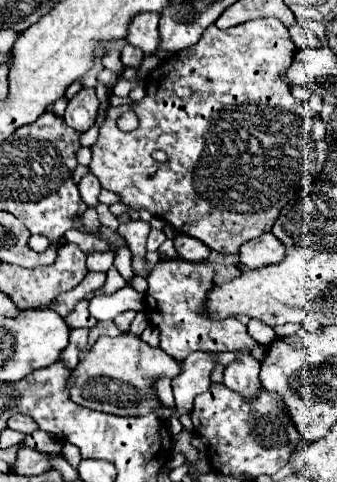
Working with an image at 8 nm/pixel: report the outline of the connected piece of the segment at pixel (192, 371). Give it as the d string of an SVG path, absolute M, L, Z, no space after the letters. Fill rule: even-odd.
M247 350L221 352L221 354L195 352L183 360L183 374L179 374L179 378L171 380L173 396L175 396L175 404L177 404L177 416L172 416L167 421L167 427L172 437L182 430L183 426L179 417L185 412L191 412L195 396L209 390L213 370L217 366L227 366L239 354L249 354L249 352Z

